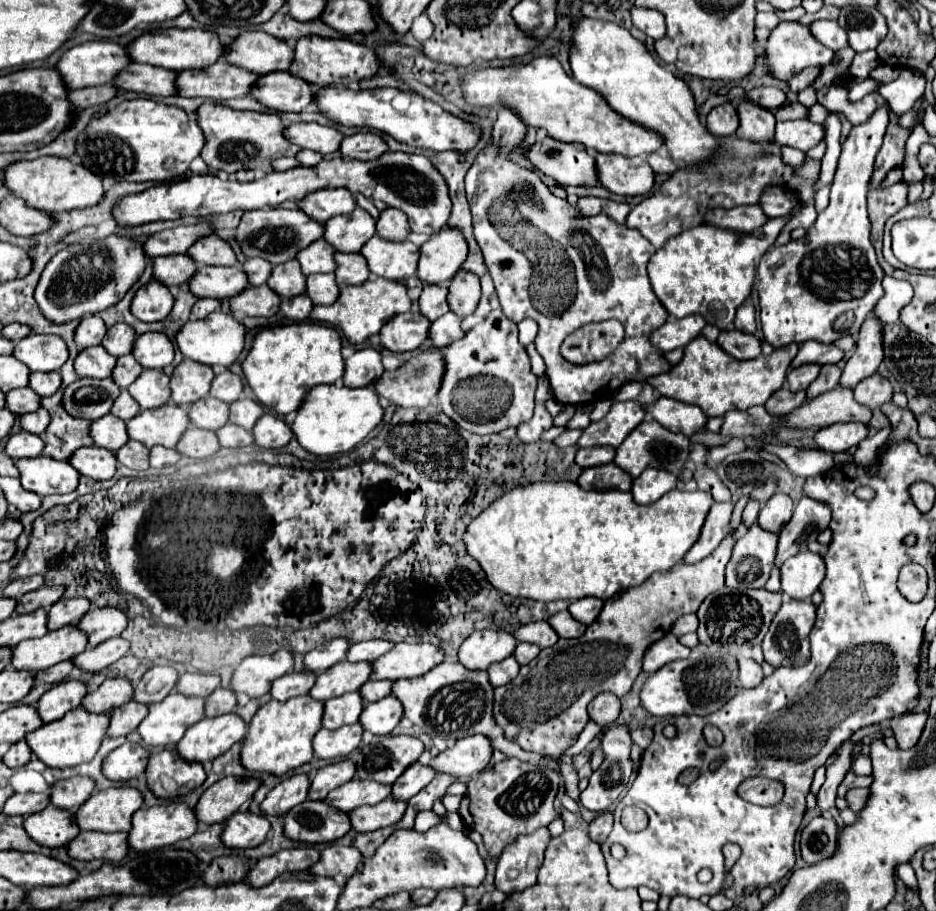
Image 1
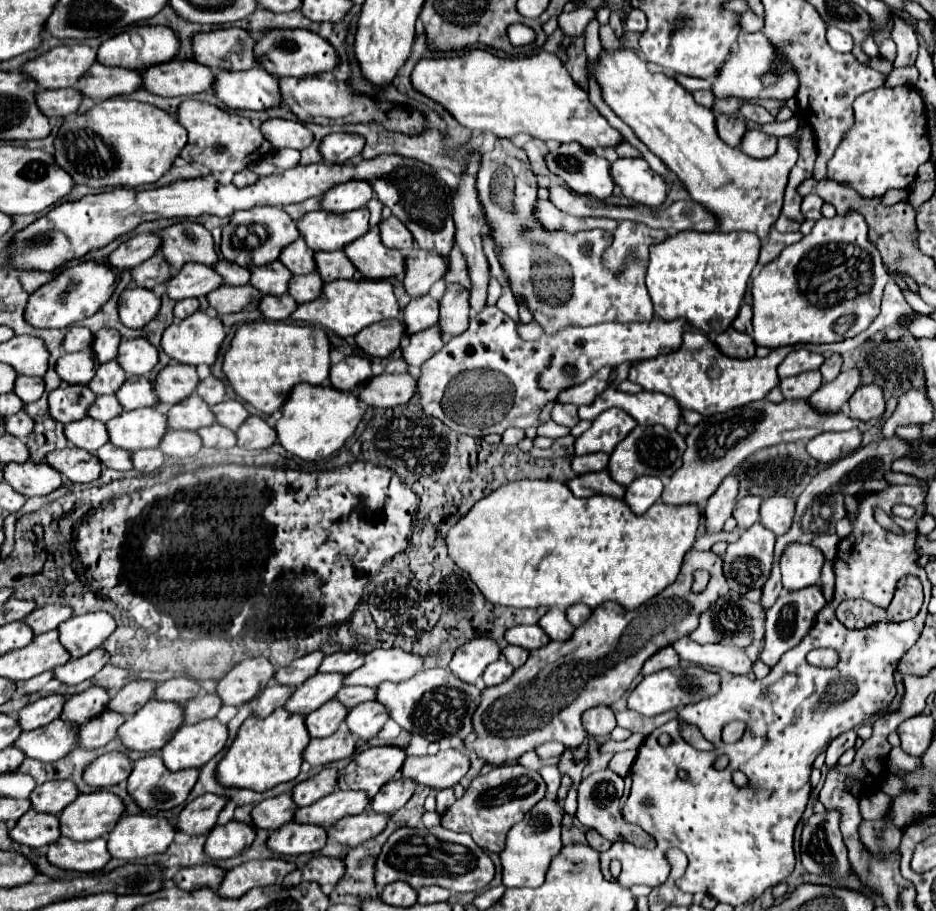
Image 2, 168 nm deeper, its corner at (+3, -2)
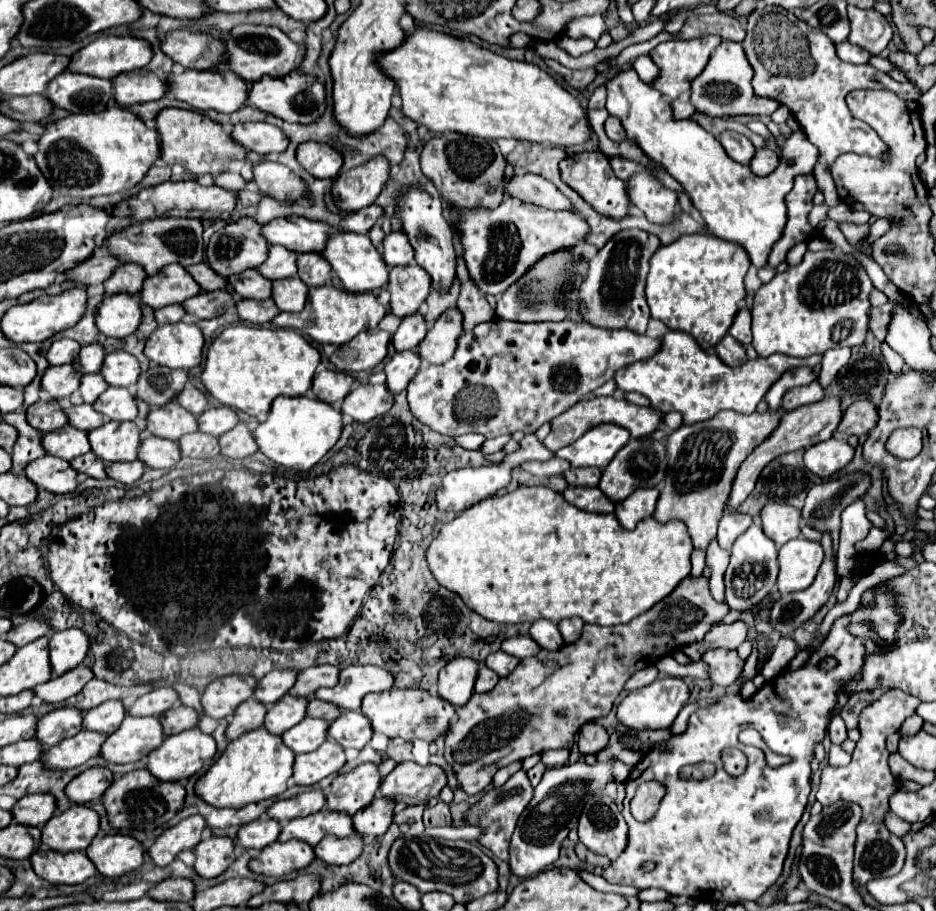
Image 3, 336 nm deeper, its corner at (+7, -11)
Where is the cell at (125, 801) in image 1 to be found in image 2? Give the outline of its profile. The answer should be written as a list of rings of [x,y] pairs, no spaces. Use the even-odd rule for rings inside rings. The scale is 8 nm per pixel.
[[[109,791],[79,795],[59,817],[59,831],[73,841],[91,841],[107,837],[123,813],[123,803]]]

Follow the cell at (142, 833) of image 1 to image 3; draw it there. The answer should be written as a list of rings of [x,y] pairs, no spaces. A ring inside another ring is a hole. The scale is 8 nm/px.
[[[129,834],[95,836],[85,852],[91,862],[95,862],[99,874],[109,878],[117,878],[141,868],[147,854],[143,844]]]

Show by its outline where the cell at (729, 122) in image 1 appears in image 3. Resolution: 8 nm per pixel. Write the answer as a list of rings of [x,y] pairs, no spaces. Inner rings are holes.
[[[727,130],[727,132],[721,132],[719,134],[719,142],[721,146],[725,148],[725,152],[739,164],[749,164],[751,156],[755,154],[755,148],[753,144],[743,136],[743,134],[737,134],[733,130]]]

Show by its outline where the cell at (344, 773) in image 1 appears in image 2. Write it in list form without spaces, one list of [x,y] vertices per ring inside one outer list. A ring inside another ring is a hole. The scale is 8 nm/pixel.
[[[325,767],[321,773],[317,773],[315,777],[309,777],[305,781],[301,781],[299,785],[295,785],[293,789],[293,801],[297,807],[307,807],[315,801],[319,801],[321,797],[329,795],[331,791],[335,791],[337,787],[337,771],[333,767]]]

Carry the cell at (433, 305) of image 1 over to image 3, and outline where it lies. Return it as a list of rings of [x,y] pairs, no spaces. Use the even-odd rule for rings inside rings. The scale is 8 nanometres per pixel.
[[[417,312],[417,314],[411,314],[407,318],[403,318],[401,326],[397,328],[395,336],[393,336],[393,346],[397,352],[403,352],[403,350],[413,350],[421,344],[421,340],[425,338],[427,334],[427,324],[425,324],[425,318]]]

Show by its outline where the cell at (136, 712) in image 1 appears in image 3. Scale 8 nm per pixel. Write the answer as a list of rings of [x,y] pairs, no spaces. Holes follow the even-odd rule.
[[[85,728],[79,734],[75,734],[73,738],[67,738],[63,742],[59,742],[57,746],[47,748],[43,762],[47,766],[59,768],[59,770],[81,766],[101,752],[101,746],[105,740],[107,740],[107,734]]]

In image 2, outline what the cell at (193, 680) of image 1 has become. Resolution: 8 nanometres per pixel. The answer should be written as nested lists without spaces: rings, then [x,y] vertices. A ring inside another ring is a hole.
[[[173,677],[173,679],[167,679],[165,683],[161,683],[155,689],[155,699],[185,705],[197,693],[199,693],[199,683],[197,681],[193,681],[189,677]]]

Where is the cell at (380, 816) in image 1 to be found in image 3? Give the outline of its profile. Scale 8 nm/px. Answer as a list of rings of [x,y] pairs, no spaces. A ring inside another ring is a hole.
[[[351,834],[347,838],[323,836],[323,840],[315,846],[317,858],[327,864],[351,864],[363,852],[363,836]]]

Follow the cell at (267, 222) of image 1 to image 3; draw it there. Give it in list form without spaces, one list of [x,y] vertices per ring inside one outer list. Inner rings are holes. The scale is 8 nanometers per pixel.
[[[241,216],[239,220],[229,222],[225,228],[217,230],[209,244],[207,244],[207,264],[219,272],[221,276],[229,278],[233,274],[245,272],[249,268],[257,268],[267,260],[267,252],[269,252],[269,242],[263,236],[261,224],[255,220],[255,216]]]

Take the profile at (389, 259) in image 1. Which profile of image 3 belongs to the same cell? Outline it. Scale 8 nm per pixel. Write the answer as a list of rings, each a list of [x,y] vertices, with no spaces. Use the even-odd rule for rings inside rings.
[[[331,234],[327,248],[323,252],[333,272],[341,278],[345,290],[349,292],[371,292],[385,288],[389,282],[389,270],[377,248],[369,242],[367,236],[361,234]]]

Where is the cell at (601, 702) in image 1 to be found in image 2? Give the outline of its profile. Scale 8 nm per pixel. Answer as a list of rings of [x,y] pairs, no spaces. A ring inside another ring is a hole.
[[[605,705],[591,707],[583,713],[583,727],[591,737],[605,737],[615,729],[615,715]]]

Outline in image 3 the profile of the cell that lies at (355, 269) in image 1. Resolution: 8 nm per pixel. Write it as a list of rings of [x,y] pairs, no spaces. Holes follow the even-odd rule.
[[[315,252],[313,254],[299,254],[297,266],[299,266],[297,276],[309,288],[325,286],[327,282],[331,282],[331,266],[321,254],[315,254]]]

